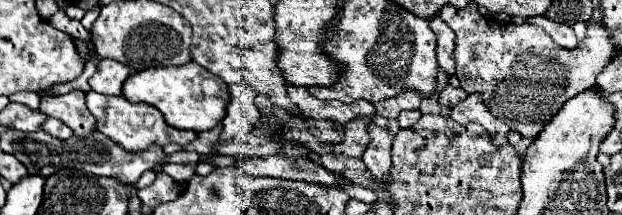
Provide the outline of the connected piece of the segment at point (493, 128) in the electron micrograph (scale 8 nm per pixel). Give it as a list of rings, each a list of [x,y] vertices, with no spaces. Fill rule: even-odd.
[[[468,95],[468,99],[464,99],[462,103],[458,103],[458,107],[452,107],[452,119],[456,123],[480,123],[492,137],[496,147],[508,145],[506,133],[510,131],[510,127],[502,121],[498,121],[482,103],[480,95]]]

